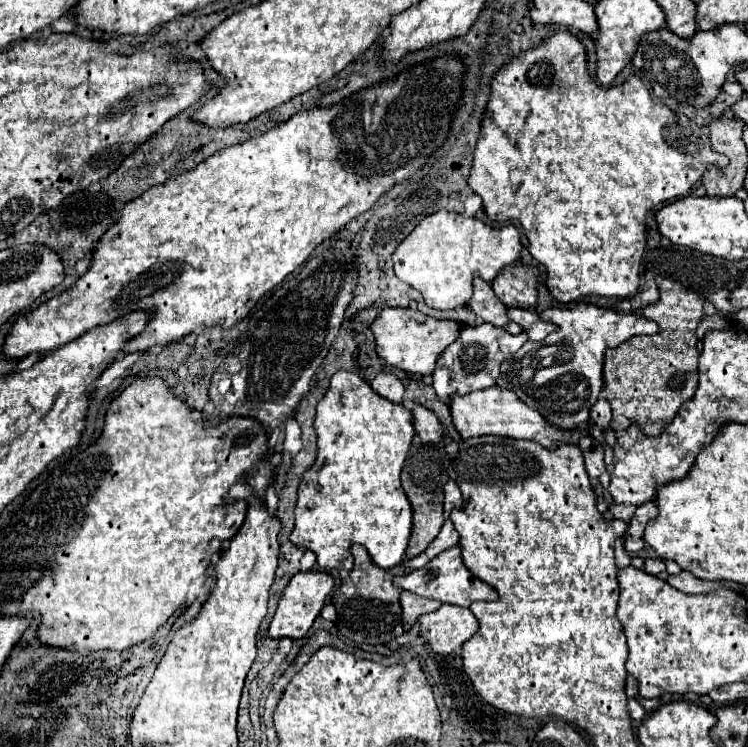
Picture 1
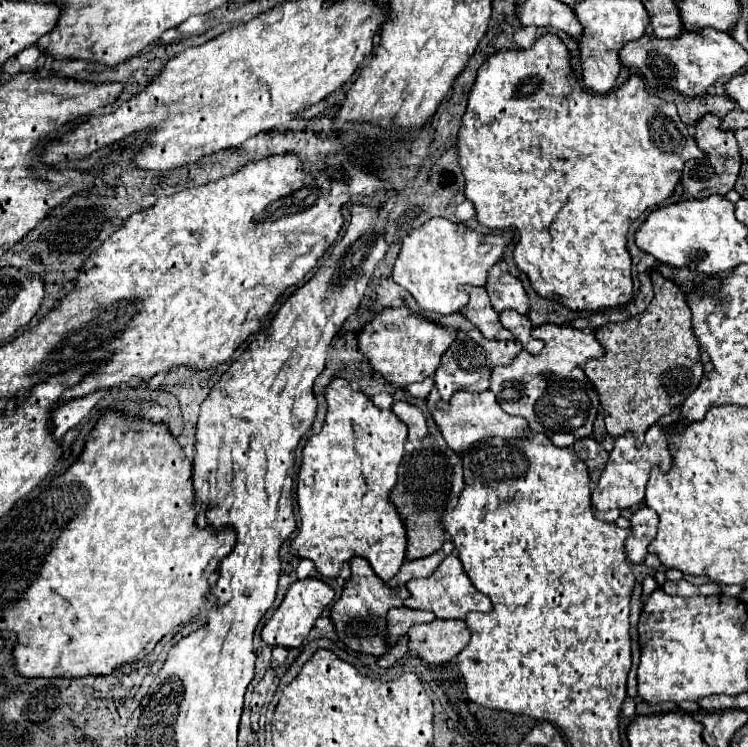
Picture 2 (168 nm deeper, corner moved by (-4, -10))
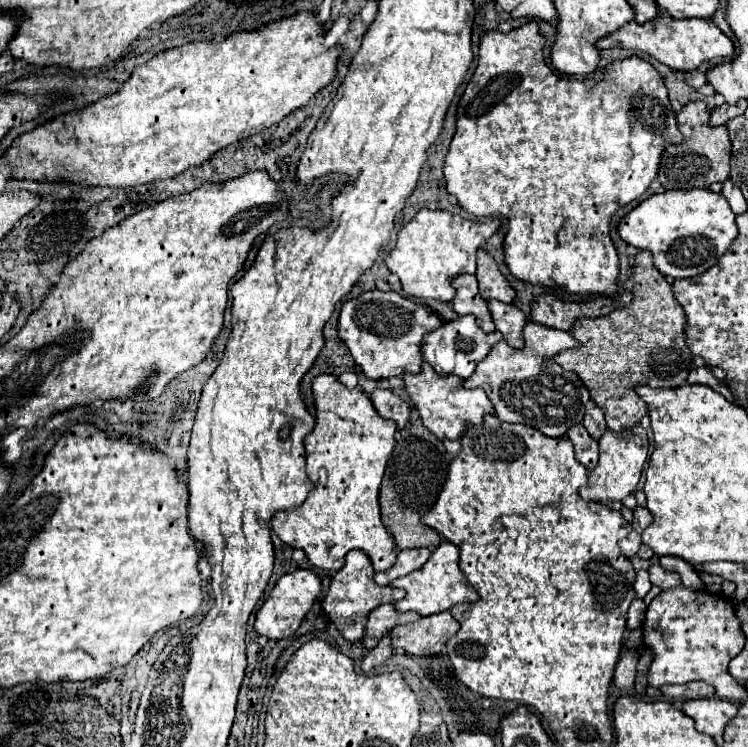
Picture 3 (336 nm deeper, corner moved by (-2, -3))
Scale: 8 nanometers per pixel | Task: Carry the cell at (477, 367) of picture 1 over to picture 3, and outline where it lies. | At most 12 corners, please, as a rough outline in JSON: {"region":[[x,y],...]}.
{"region":[[473,316],[429,332],[423,360],[437,374],[469,378],[501,332]]}

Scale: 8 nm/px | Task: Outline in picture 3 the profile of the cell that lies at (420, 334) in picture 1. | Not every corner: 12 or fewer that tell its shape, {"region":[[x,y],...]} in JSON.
{"region":[[369,290],[343,304],[337,334],[361,372],[421,372],[441,318]]}

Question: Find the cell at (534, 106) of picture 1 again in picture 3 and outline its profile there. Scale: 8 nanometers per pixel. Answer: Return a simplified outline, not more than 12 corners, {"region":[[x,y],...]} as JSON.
{"region":[[481,36],[445,188],[509,272],[617,296],[609,220],[683,140],[643,58]]}

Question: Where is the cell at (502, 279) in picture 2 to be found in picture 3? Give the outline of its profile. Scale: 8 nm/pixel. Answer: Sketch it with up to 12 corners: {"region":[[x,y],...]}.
{"region":[[477,250],[479,292],[513,302],[515,290],[485,250]]}

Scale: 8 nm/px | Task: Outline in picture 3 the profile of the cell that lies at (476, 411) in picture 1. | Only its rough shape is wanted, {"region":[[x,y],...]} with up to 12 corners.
{"region":[[427,362],[405,392],[437,438],[459,440],[493,406]]}

